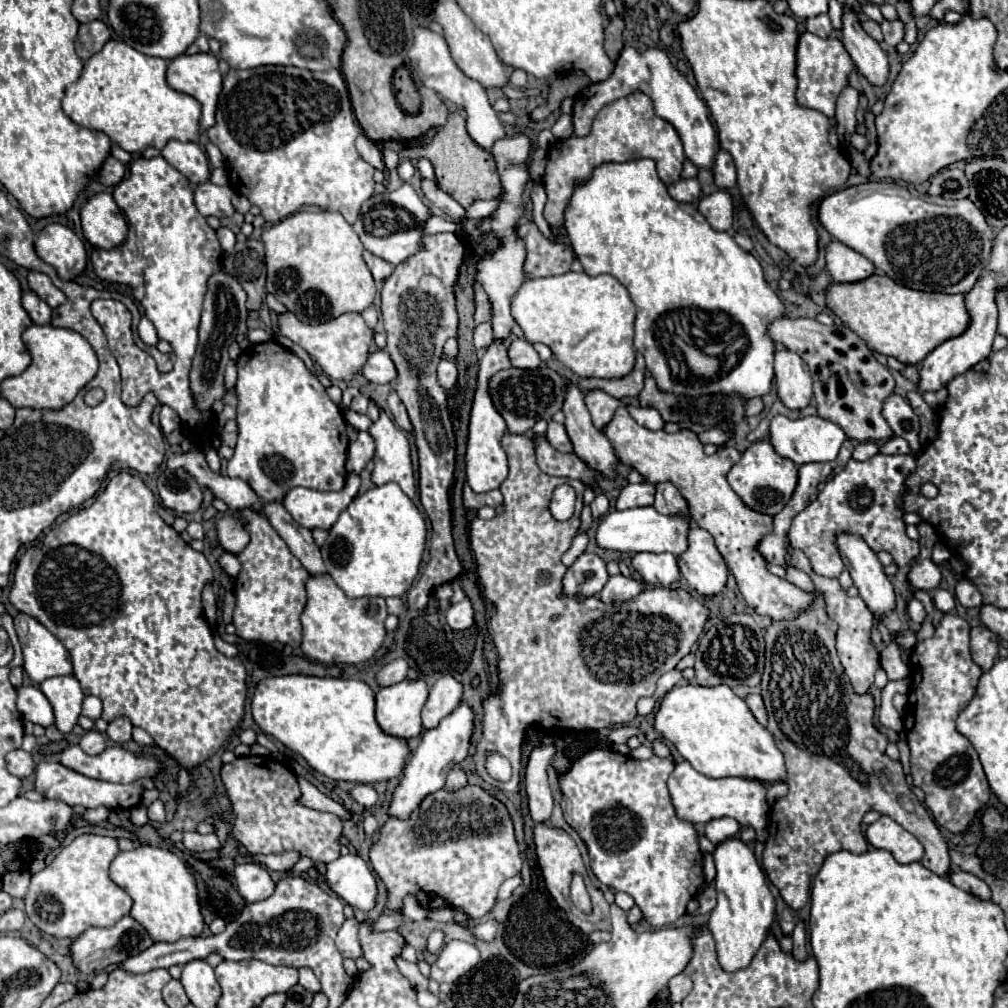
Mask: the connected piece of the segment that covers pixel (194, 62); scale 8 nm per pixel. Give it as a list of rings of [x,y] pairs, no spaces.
[[[212,53],[180,55],[168,63],[166,79],[172,89],[194,97],[202,105],[200,135],[204,135],[216,123],[216,105],[222,91],[218,59]]]

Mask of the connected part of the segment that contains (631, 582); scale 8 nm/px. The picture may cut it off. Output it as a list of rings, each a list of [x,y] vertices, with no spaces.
[[[614,575],[608,579],[606,589],[600,591],[602,603],[622,603],[632,597],[636,597],[642,591],[642,585],[634,577],[624,577],[624,575]]]

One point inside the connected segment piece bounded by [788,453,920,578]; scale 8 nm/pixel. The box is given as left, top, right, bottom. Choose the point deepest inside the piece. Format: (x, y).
(865, 499)

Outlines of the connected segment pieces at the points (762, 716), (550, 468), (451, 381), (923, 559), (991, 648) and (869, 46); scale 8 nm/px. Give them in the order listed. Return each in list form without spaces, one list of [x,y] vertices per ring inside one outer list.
[[[748,695],[746,705],[750,707],[750,711],[758,719],[758,723],[762,723],[762,725],[768,723],[768,715],[766,715],[766,709],[764,709],[764,703],[762,703],[760,695]]]
[[[546,439],[536,441],[538,467],[554,477],[574,477],[586,485],[594,485],[596,473],[576,455],[576,453],[560,453]]]
[[[442,359],[442,361],[438,363],[436,373],[438,373],[438,383],[440,383],[446,391],[450,391],[450,389],[456,387],[458,371],[456,371],[456,363],[454,363],[454,361],[450,361],[450,359]]]
[[[922,553],[912,565],[910,565],[910,573],[908,573],[908,581],[912,587],[916,589],[936,589],[940,583],[940,569],[936,567],[936,563],[930,559],[928,553]]]
[[[984,625],[974,627],[970,633],[970,653],[972,653],[974,663],[982,671],[988,671],[998,659],[998,637],[996,637],[996,633],[992,633]]]
[[[844,9],[844,29],[842,43],[848,49],[852,61],[860,75],[868,79],[870,85],[882,87],[888,81],[888,57],[878,45],[878,41],[870,39],[866,31],[862,31],[860,21],[854,11]]]

